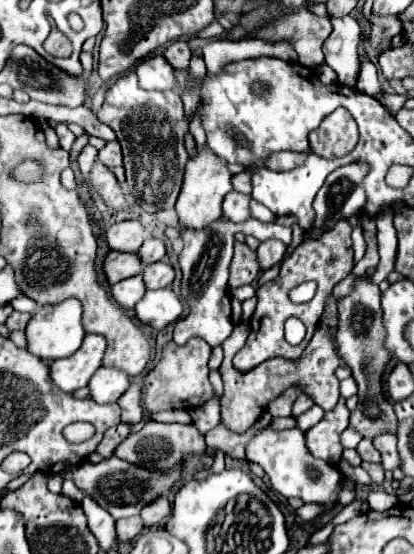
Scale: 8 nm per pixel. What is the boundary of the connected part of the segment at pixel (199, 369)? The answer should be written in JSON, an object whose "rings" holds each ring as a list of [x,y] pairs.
{"rings":[[[200,338],[190,340],[184,348],[170,342],[164,348],[164,356],[162,356],[160,364],[144,378],[144,388],[142,388],[144,406],[150,412],[162,412],[162,410],[174,410],[174,408],[190,410],[190,408],[196,408],[196,406],[202,406],[204,402],[208,402],[214,396],[212,384],[208,380],[210,352],[212,352],[212,348]]]}

